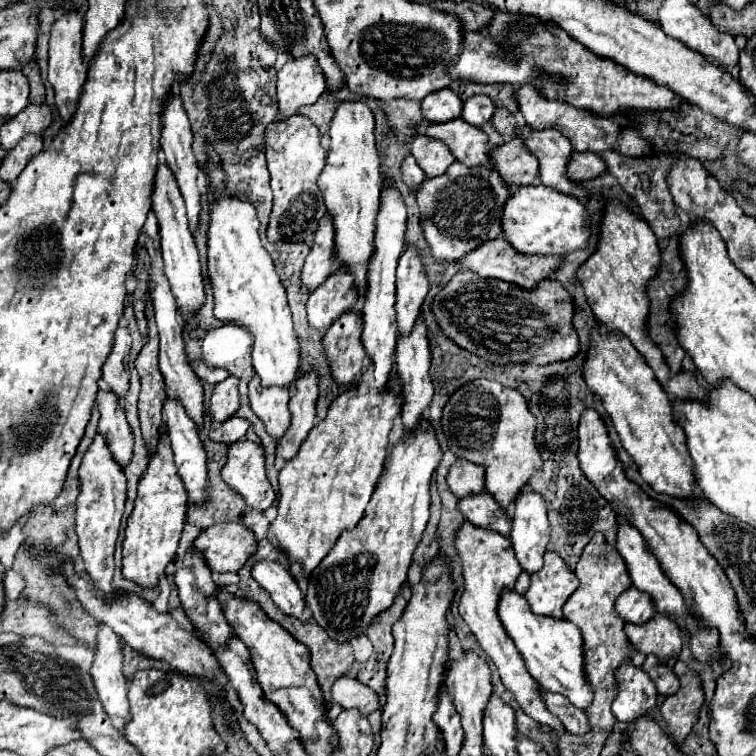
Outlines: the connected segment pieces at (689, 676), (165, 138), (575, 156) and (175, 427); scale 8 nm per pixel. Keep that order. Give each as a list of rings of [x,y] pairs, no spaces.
[[[685,671],[679,681],[681,689],[675,695],[667,697],[661,705],[661,715],[677,745],[681,745],[691,733],[691,727],[699,717],[699,709],[705,697],[701,689],[701,679],[693,671]]]
[[[171,93],[165,103],[163,103],[163,131],[161,131],[161,151],[167,157],[169,167],[173,169],[177,181],[179,181],[179,189],[181,195],[185,199],[187,205],[187,217],[189,217],[189,227],[191,231],[195,229],[197,221],[199,221],[199,211],[201,211],[201,195],[199,195],[199,187],[197,187],[197,175],[199,175],[199,167],[197,167],[197,159],[193,155],[191,149],[193,143],[193,133],[191,133],[191,123],[187,119],[187,113],[183,111],[183,101],[179,95]]]
[[[583,151],[571,153],[571,159],[567,161],[567,177],[571,179],[571,183],[575,181],[583,181],[583,179],[593,179],[597,175],[601,175],[605,171],[605,163],[599,155]]]
[[[165,397],[163,401],[163,421],[167,425],[167,435],[171,439],[171,449],[175,455],[175,465],[179,471],[179,477],[185,483],[187,495],[191,503],[201,503],[207,499],[205,495],[205,485],[207,485],[207,457],[205,457],[205,449],[197,437],[195,431],[195,423],[191,423],[191,419],[187,419],[187,411],[183,411],[183,407],[179,407],[179,403],[175,403],[175,399]]]

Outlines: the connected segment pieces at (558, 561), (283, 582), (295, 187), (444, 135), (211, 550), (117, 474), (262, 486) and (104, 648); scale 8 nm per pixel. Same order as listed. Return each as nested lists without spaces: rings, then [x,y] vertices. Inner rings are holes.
[[[551,551],[545,553],[545,565],[531,575],[525,599],[533,613],[563,619],[563,603],[577,589],[579,579],[563,563],[563,559]]]
[[[257,561],[251,569],[253,579],[271,595],[271,599],[275,601],[275,605],[287,613],[293,615],[297,619],[303,617],[303,595],[297,587],[297,581],[291,577],[289,567],[279,561]]]
[[[293,115],[285,121],[277,121],[267,127],[265,153],[273,189],[273,211],[267,225],[267,239],[271,243],[309,241],[315,235],[319,221],[327,213],[317,189],[317,177],[325,167],[321,135],[311,123],[311,119],[303,115]]]
[[[463,119],[429,123],[427,127],[423,127],[423,135],[443,141],[451,149],[455,159],[467,167],[489,165],[487,153],[491,145],[487,143],[487,135],[481,129],[467,125]]]
[[[219,523],[203,529],[193,547],[203,555],[211,571],[237,573],[255,553],[255,537],[243,523]]]
[[[97,433],[87,449],[79,467],[79,497],[77,497],[77,537],[85,563],[85,571],[95,587],[105,595],[113,595],[113,553],[119,537],[119,523],[127,501],[127,477],[115,457],[111,455],[107,441]]]
[[[251,441],[233,443],[221,475],[223,481],[237,491],[249,507],[265,511],[273,505],[275,491],[265,477],[265,457],[261,445]]]
[[[99,627],[95,661],[91,665],[91,677],[103,709],[111,715],[119,715],[123,721],[129,719],[127,701],[127,679],[121,673],[123,667],[123,647],[119,635],[109,627]]]

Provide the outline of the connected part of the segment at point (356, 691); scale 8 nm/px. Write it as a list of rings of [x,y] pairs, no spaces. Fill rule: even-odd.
[[[339,677],[331,687],[331,703],[343,709],[359,709],[361,715],[369,715],[379,707],[377,693],[353,677]]]

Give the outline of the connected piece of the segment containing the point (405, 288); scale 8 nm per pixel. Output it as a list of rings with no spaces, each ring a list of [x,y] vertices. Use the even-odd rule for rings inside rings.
[[[407,247],[407,251],[399,257],[399,265],[397,265],[395,311],[397,311],[397,329],[401,337],[407,337],[413,331],[427,291],[429,291],[429,283],[423,265],[419,261],[419,255],[413,247]]]

